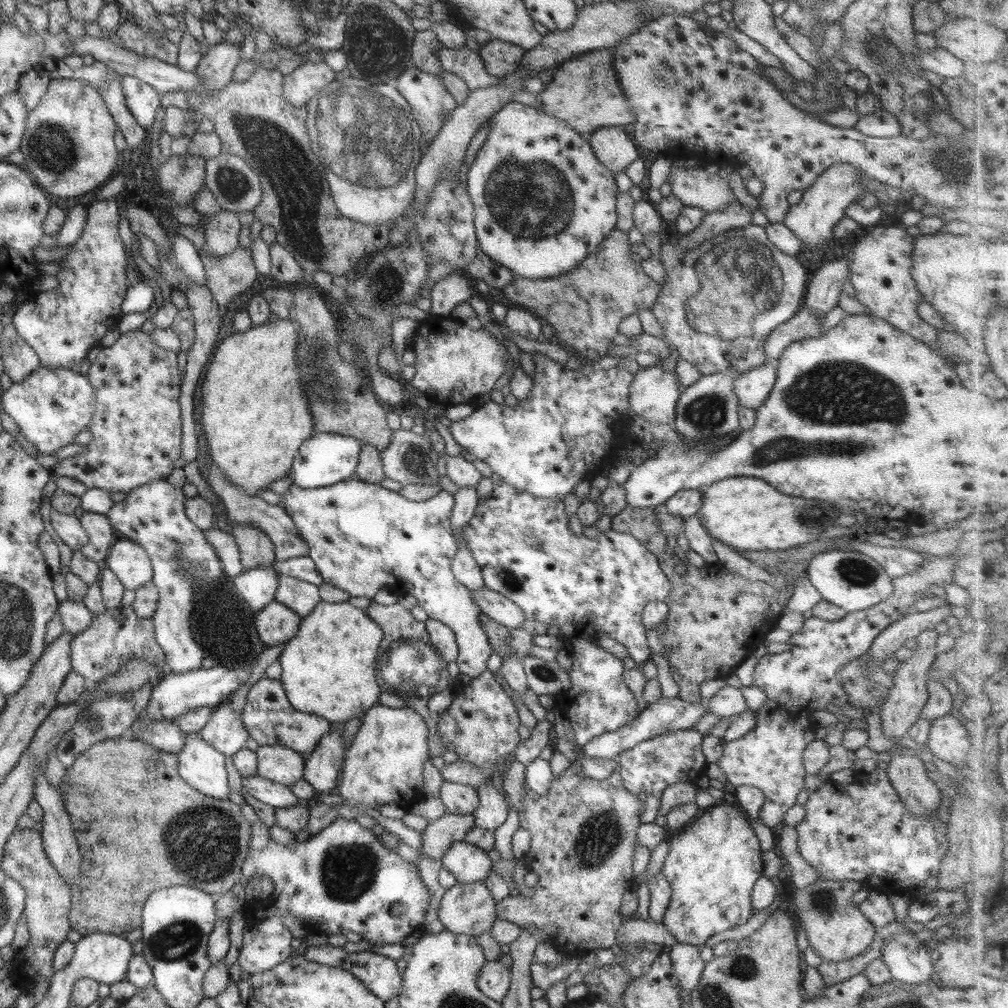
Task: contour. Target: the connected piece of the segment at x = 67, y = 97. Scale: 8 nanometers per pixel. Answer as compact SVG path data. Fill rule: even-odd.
M69 78L51 79L38 106L28 111L26 132L19 146L24 155L20 166L36 178L48 195L76 198L97 191L110 178L110 170L116 170L114 132L111 111L95 87Z

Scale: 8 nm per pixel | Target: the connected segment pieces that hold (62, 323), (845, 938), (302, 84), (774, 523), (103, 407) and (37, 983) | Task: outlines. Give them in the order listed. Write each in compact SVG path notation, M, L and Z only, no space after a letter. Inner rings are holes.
M112 198L94 201L85 209L88 216L82 236L72 244L70 253L62 261L57 260L58 263L62 262L62 269L57 274L59 285L46 292L33 293L18 306L12 318L16 332L36 352L41 367L78 369L88 350L95 348L94 344L108 332L112 324L114 327L119 324L123 315L122 304L124 292L128 288L128 278L124 242L118 234L120 208Z
M818 880L802 890L797 889L794 892L794 898L792 904L794 904L794 910L796 910L796 918L800 920L802 928L810 943L810 947L816 951L816 954L820 955L822 961L827 962L841 962L859 956L867 950L876 936L876 927L864 916L864 913L860 910L859 905L855 905L852 901L852 895L858 890L862 890L864 886L860 882L848 881L848 880Z
M306 62L285 76L283 97L292 106L304 109L310 98L335 80L335 74L334 69L324 62Z
M726 478L713 482L703 489L704 500L697 517L708 528L710 536L725 545L742 550L788 550L808 542L816 542L820 532L832 528L838 518L838 510L826 502L790 498L774 490L768 482L758 478ZM820 516L820 528L818 528Z
M132 330L126 334L120 334L120 338L114 342L109 348L102 347L95 362L90 367L86 378L90 379L93 384L94 391L96 392L96 402L94 402L92 424L90 430L92 431L93 438L86 444L88 449L84 453L72 456L72 458L66 458L60 460L54 465L53 474L75 478L80 480L82 484L85 484L87 488L101 488L108 492L125 492L128 493L131 490L137 489L139 486L148 484L150 482L156 482L160 479L166 480L167 477L174 470L174 462L180 459L181 456L181 438L182 438L182 425L181 425L181 408L179 404L179 398L181 396L181 379L182 374L180 368L178 368L177 353L170 350L164 350L160 346L152 342L152 338L146 332L142 330Z
M33 829L15 831L4 848L1 870L16 879L28 892L24 915L29 926L30 941L28 946L15 952L11 978L26 993L35 996L35 1002L46 998L56 968L53 959L57 949L67 941L67 934L72 929L69 910L72 906L72 887L62 879L52 860L46 855L42 846L42 836Z

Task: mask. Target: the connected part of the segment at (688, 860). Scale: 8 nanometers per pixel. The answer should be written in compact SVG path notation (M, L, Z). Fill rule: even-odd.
M731 799L717 803L692 824L678 830L678 834L668 842L668 856L661 872L670 884L672 894L661 922L677 943L699 947L714 934L742 926L752 918L751 893L755 883L764 875L763 851L748 820L735 805Z

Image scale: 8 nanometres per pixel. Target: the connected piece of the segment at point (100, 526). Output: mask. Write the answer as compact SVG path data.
M84 511L80 517L80 522L90 539L90 542L85 544L80 551L94 562L104 565L110 544L114 540L114 527L106 515L95 512Z

